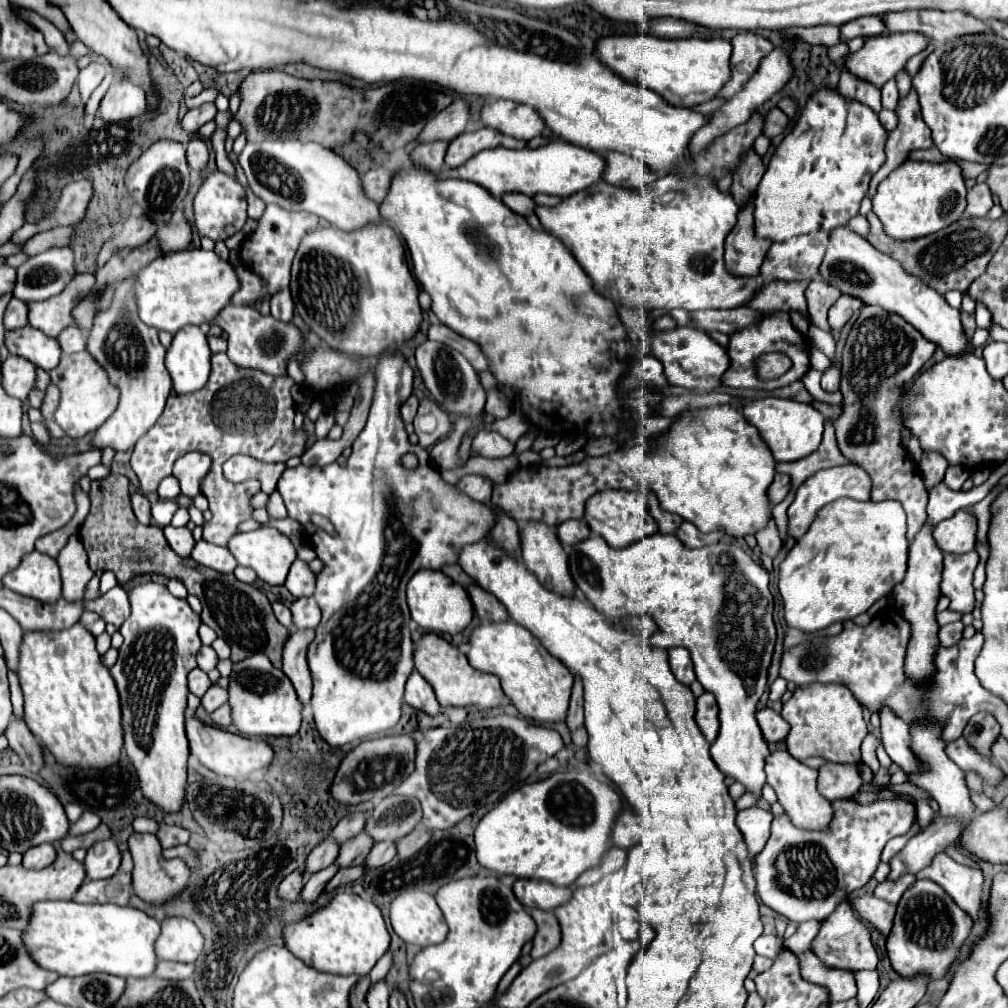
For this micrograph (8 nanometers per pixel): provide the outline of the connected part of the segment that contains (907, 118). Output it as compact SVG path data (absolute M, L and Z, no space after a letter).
M911 91L907 97L903 97L899 101L897 107L897 115L899 115L899 125L889 133L887 145L885 145L885 163L883 167L873 175L871 185L869 185L869 197L875 195L877 185L893 171L897 169L901 163L905 163L909 159L911 151L917 149L929 149L933 145L931 141L931 133L925 127L921 113L919 113L919 101L917 101L917 93Z

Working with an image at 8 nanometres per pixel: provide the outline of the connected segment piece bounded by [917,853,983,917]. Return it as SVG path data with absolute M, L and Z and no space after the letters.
M939 853L927 869L917 873L917 879L931 879L941 885L951 895L951 899L971 917L975 917L983 907L981 869L961 865L953 861L947 853Z

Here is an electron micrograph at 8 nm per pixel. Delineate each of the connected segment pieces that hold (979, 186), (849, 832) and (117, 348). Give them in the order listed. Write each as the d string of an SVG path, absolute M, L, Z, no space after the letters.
M985 173L977 175L977 183L967 191L967 207L961 215L961 219L971 219L971 217L985 217L989 213L989 209L993 207L991 201L991 191L985 185Z
M853 799L833 801L835 819L827 831L803 831L797 829L787 815L773 819L771 837L765 849L755 859L755 879L757 879L757 893L761 901L771 907L773 911L785 915L793 923L803 921L823 921L827 919L835 907L845 901L853 891L865 887L873 877L877 865L881 863L881 851L891 837L903 835L909 831L915 819L915 805L903 799L875 799L871 803L857 803Z
M135 275L119 283L115 289L115 299L111 299L111 307L95 317L87 341L89 353L105 367L109 379L121 389L117 411L95 433L93 445L97 449L131 449L137 439L155 425L171 393L171 377L165 369L165 347L159 343L159 331L147 327L139 319L135 311L135 295L131 295L131 283L135 283Z

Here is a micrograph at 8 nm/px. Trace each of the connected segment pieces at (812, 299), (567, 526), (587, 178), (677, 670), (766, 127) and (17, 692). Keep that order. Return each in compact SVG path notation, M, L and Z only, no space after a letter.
M813 279L805 291L805 299L807 299L811 321L817 327L830 332L828 311L829 307L839 299L839 289L831 287L829 283L823 283L823 279Z
M571 519L557 527L557 537L565 545L575 545L581 539L587 539L589 535L591 535L591 531L583 519Z
M551 141L549 145L537 149L507 149L495 147L473 155L463 167L457 169L443 169L439 179L465 179L481 185L493 197L503 197L507 191L519 191L527 197L537 193L549 193L559 197L569 197L591 183L601 181L605 169L605 161L599 153L587 151L583 147L571 145L567 141Z
M671 647L671 649L667 649L667 657L669 657L669 667L671 667L671 673L675 675L675 679L683 685L691 685L695 681L695 673L693 673L693 663L691 663L689 651L683 647Z
M771 107L771 109L763 115L763 135L775 137L775 135L783 133L785 127L787 127L787 115L785 115L781 109Z
M9 671L9 681L11 681L11 703L13 703L13 715L23 717L23 693L17 681L17 675Z

